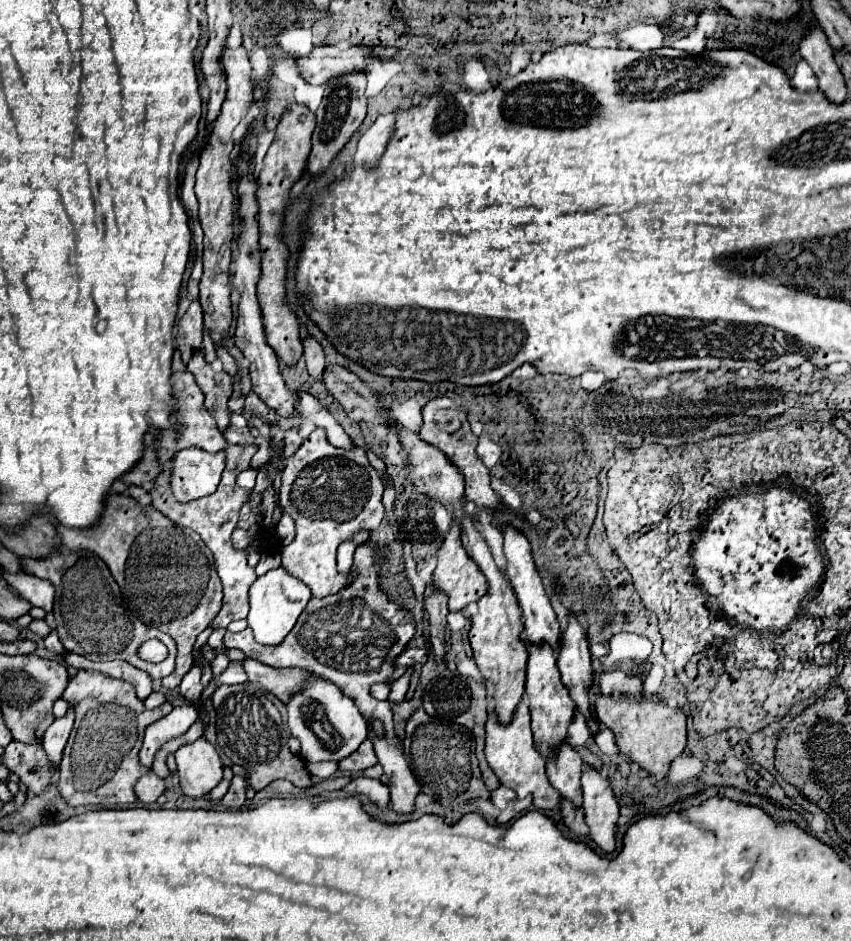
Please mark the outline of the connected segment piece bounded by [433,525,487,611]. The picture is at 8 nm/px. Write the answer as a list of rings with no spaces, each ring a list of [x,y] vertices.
[[[453,525],[437,553],[437,567],[433,571],[433,585],[449,597],[449,611],[461,611],[467,603],[479,601],[479,597],[487,591],[485,575],[479,571],[479,567],[467,557],[461,539],[459,539],[459,527]]]

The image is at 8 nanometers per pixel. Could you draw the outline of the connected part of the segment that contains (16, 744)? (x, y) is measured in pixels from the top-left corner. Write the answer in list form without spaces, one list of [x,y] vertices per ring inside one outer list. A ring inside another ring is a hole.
[[[11,741],[11,745],[5,747],[5,753],[1,755],[3,763],[9,771],[17,773],[21,783],[33,791],[41,793],[55,781],[55,767],[51,765],[49,757],[45,755],[43,745],[25,745],[21,741]]]

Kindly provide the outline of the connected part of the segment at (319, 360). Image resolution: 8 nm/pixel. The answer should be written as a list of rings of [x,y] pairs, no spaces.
[[[307,335],[307,337],[303,339],[303,355],[305,355],[305,361],[307,361],[309,373],[311,373],[315,379],[321,379],[327,361],[325,361],[323,345],[321,345],[317,339],[313,339],[313,335]]]

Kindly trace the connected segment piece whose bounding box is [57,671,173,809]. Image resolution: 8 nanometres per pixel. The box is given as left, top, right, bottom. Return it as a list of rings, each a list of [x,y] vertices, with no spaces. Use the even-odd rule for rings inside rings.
[[[85,671],[83,681],[99,681],[99,701],[97,699],[87,701],[87,713],[83,715],[81,737],[77,737],[73,731],[65,749],[63,749],[63,761],[59,765],[59,783],[57,783],[59,793],[71,807],[79,807],[79,805],[105,807],[107,805],[109,809],[117,809],[117,807],[133,805],[133,803],[137,803],[135,783],[145,775],[145,771],[149,771],[137,759],[137,751],[143,741],[143,731],[147,725],[151,725],[151,723],[159,721],[161,717],[165,717],[167,713],[171,713],[173,705],[169,701],[165,701],[157,709],[145,709],[143,701],[135,695],[135,689],[131,687],[131,683],[113,679],[113,677],[107,677],[101,673]]]

